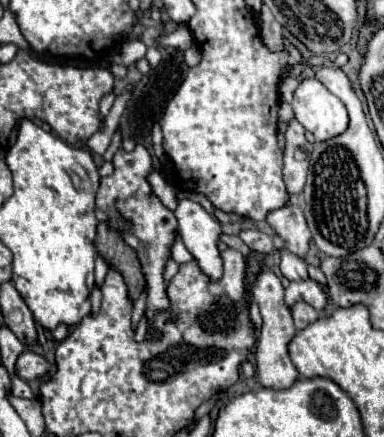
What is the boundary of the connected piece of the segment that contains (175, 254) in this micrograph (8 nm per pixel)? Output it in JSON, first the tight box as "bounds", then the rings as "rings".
{"bounds":[171,233,193,263],"rings":[[[175,233],[175,243],[171,247],[171,257],[177,261],[177,263],[187,263],[193,259],[193,255],[187,251],[187,247],[183,247],[183,241],[179,239],[179,233]]]}

